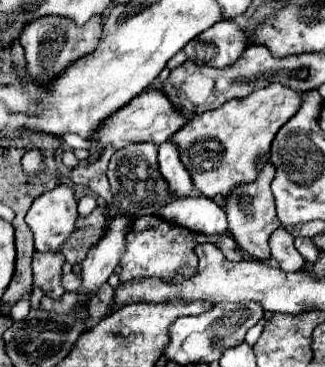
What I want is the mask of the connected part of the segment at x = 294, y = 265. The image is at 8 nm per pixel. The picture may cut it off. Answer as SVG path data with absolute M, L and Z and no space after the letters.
M280 226L272 234L270 248L272 248L272 256L278 260L282 270L286 270L286 272L300 272L300 270L304 270L306 262L298 254L298 250L294 248L294 236L284 226Z

